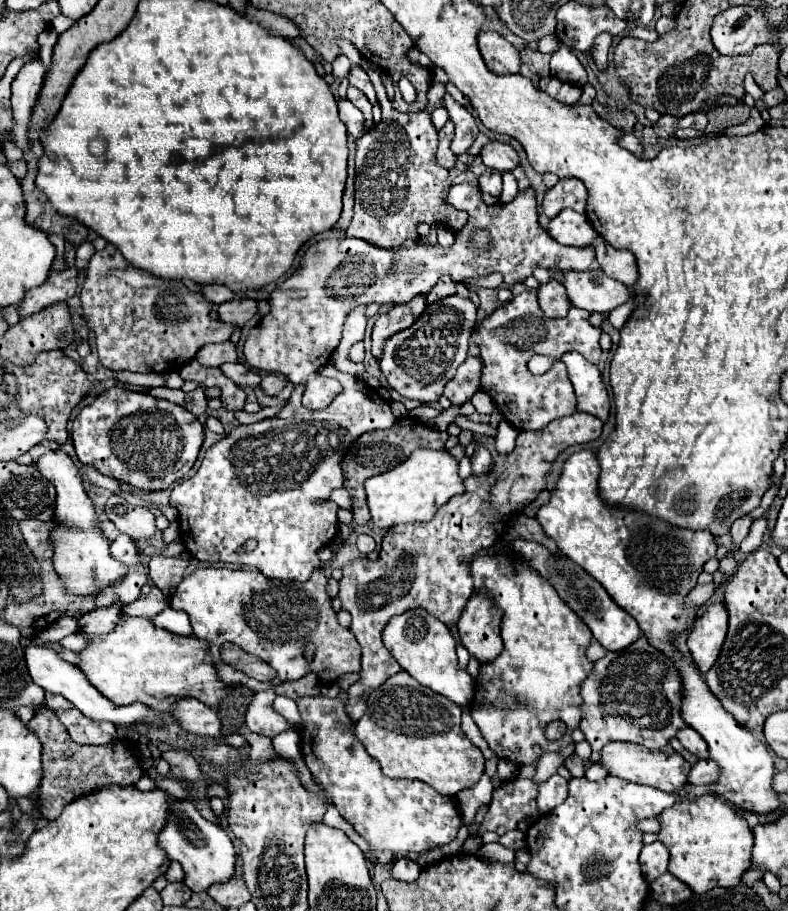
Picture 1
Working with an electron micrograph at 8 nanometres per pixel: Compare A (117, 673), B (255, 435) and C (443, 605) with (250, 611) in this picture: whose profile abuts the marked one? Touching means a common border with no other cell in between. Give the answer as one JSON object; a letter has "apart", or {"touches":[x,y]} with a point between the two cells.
{"A":{"touches":[212,659]},"B":{"touches":[283,579]},"C":{"touches":[358,646]}}

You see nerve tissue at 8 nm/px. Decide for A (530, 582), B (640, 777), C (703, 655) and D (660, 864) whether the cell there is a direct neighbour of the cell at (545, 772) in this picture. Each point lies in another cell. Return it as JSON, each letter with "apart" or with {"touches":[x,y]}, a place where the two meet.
{"A":{"touches":[560,749]},"B":"apart","C":"apart","D":"apart"}

